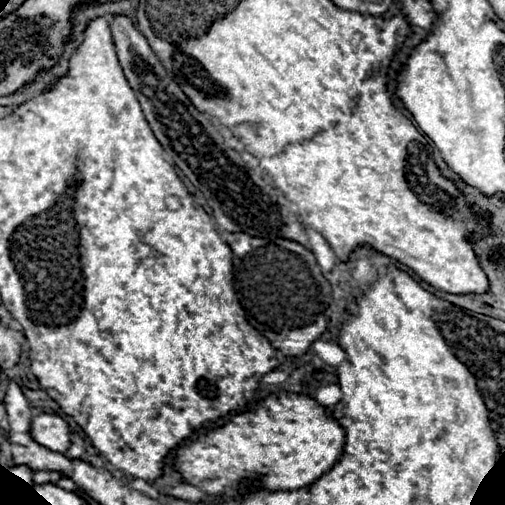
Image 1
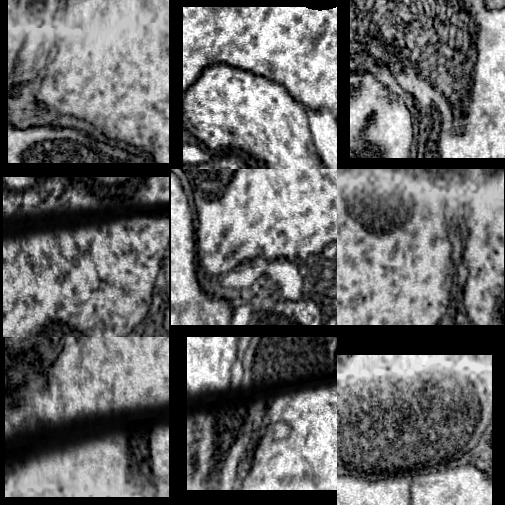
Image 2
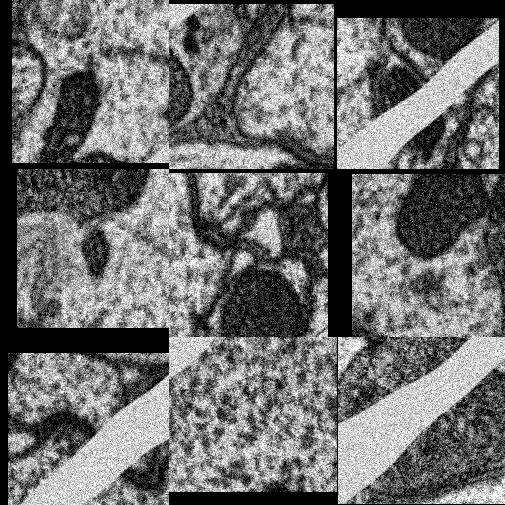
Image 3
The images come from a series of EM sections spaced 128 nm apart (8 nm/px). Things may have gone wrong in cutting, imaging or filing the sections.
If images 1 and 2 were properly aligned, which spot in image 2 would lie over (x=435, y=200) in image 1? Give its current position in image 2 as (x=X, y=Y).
(x=466, y=128)

